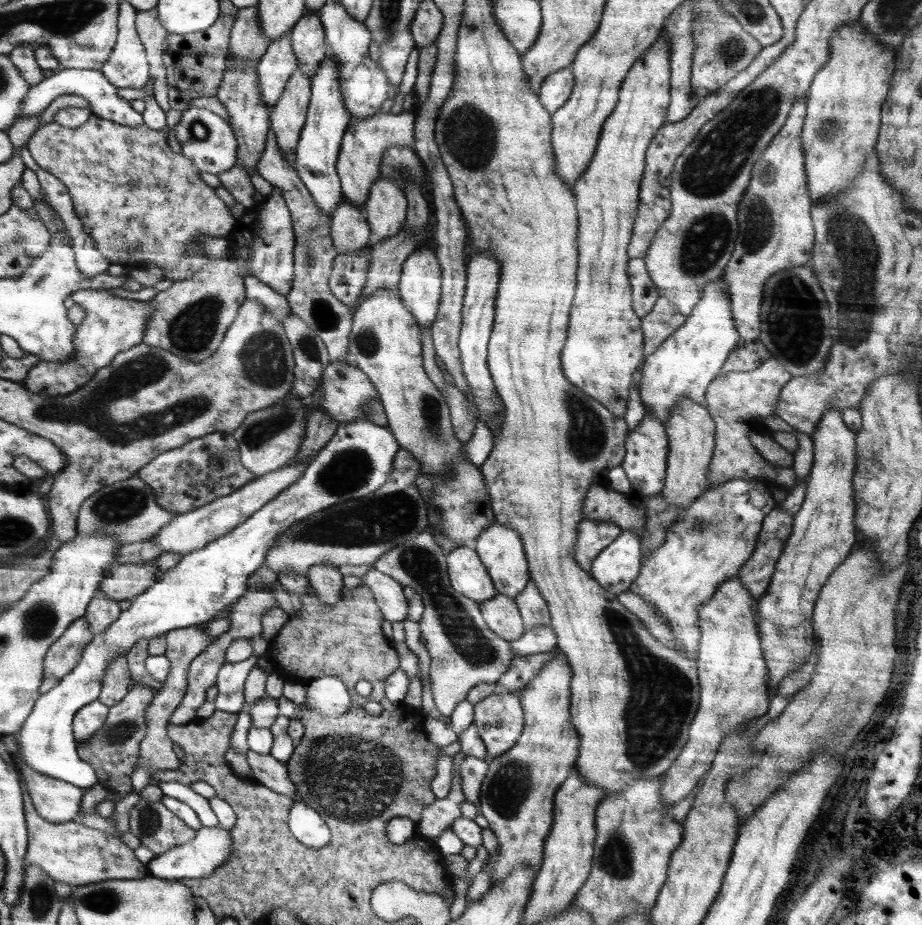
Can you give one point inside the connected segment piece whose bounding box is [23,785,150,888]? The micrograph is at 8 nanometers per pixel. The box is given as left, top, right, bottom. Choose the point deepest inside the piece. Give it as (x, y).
(78, 855)

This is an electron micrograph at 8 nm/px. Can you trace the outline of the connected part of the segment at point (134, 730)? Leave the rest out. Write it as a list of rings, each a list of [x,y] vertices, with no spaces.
[[[142,682],[130,686],[130,692],[120,703],[109,708],[105,724],[97,730],[95,736],[78,745],[79,757],[90,763],[96,771],[96,783],[103,785],[108,791],[116,793],[120,798],[128,796],[133,790],[130,776],[136,769],[140,754],[140,743],[145,735],[146,709],[154,699],[155,690]]]

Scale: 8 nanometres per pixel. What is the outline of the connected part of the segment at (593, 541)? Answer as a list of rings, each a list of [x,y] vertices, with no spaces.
[[[586,520],[577,526],[576,542],[573,548],[573,558],[577,565],[591,574],[592,561],[602,549],[620,536],[623,531],[620,526],[611,522]]]

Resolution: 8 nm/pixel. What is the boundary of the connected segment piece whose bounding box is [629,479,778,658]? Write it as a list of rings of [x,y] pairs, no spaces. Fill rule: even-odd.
[[[755,479],[747,481],[728,481],[715,488],[707,490],[699,499],[697,498],[686,510],[680,513],[666,531],[665,541],[657,546],[645,560],[642,560],[640,574],[633,580],[630,592],[635,591],[644,599],[644,602],[651,604],[655,611],[667,620],[674,639],[682,647],[679,655],[695,658],[698,653],[698,641],[700,641],[699,606],[712,598],[715,589],[724,581],[736,576],[740,567],[752,556],[758,533],[762,530],[762,521],[766,515],[778,504],[769,494],[766,497],[766,504],[759,508],[750,501],[748,492],[752,488],[759,488],[765,491]]]

